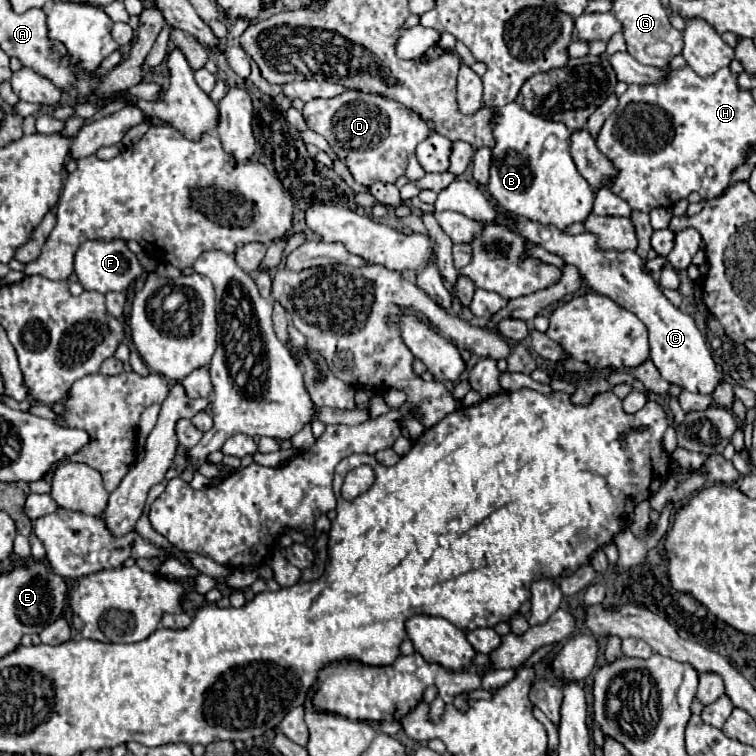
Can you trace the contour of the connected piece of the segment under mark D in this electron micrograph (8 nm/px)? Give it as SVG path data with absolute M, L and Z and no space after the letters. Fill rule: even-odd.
M349 90L329 100L311 100L303 108L303 118L309 130L321 134L331 144L335 154L353 174L355 182L363 186L373 182L395 182L403 176L415 146L429 136L429 126L413 110L385 96L365 94L359 90Z

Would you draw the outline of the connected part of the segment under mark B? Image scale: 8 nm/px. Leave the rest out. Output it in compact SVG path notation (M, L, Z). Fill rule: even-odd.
M517 102L493 106L491 112L495 146L491 150L491 178L487 188L497 204L511 214L537 220L541 224L553 224L559 230L565 230L575 222L583 222L593 210L595 194L575 168L569 154L571 136L565 124L533 116ZM551 136L553 144L545 144Z

